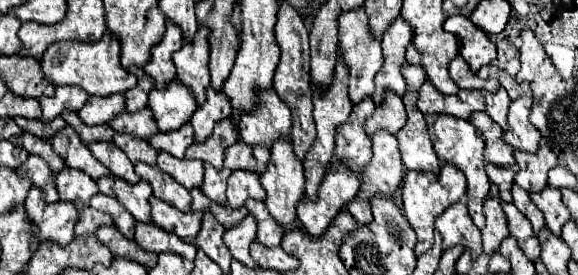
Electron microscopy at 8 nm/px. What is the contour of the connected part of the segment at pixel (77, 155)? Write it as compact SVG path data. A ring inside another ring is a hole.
M65 126L59 134L55 134L51 144L55 154L65 162L67 168L81 170L89 174L93 180L111 174L95 156L89 154L89 148L83 146L83 142L79 142L79 136L75 134L75 130L71 130L71 126Z

